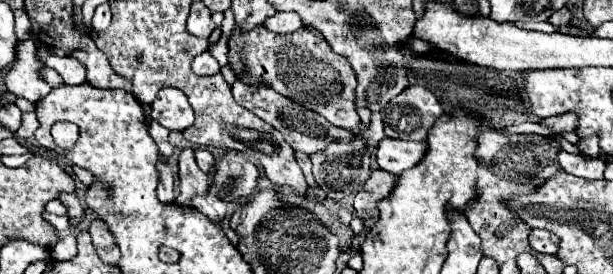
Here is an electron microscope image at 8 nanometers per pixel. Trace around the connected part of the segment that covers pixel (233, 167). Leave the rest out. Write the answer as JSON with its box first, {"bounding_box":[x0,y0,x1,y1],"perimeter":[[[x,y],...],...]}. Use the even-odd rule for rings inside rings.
{"bounding_box":[191,150,259,224],"perimeter":[[[231,150],[223,158],[219,158],[209,192],[205,196],[193,198],[191,204],[211,222],[221,224],[229,200],[239,198],[241,194],[251,194],[257,188],[257,180],[259,180],[259,168],[249,158],[245,158],[245,154]]]}

